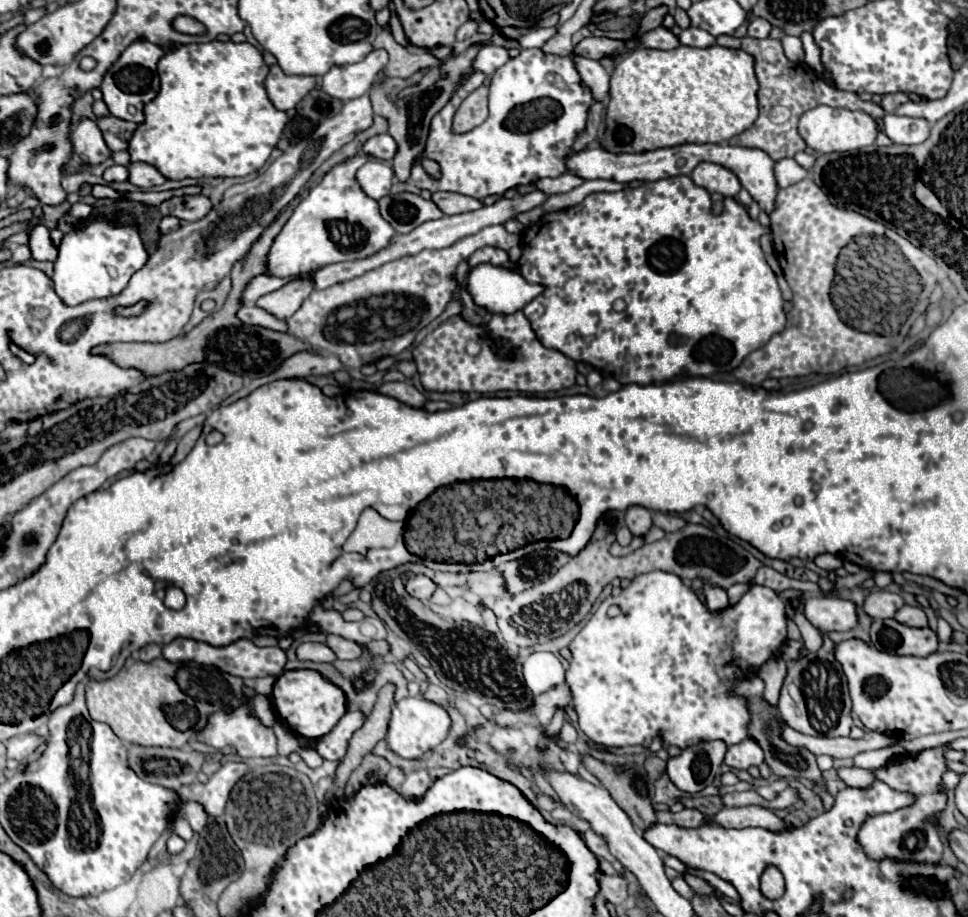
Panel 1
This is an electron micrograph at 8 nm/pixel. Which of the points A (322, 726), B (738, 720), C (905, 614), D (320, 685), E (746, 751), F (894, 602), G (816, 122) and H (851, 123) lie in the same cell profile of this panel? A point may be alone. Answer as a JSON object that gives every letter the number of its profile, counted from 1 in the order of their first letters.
{"A":1,"B":2,"C":3,"D":1,"E":4,"F":5,"G":6,"H":6}

